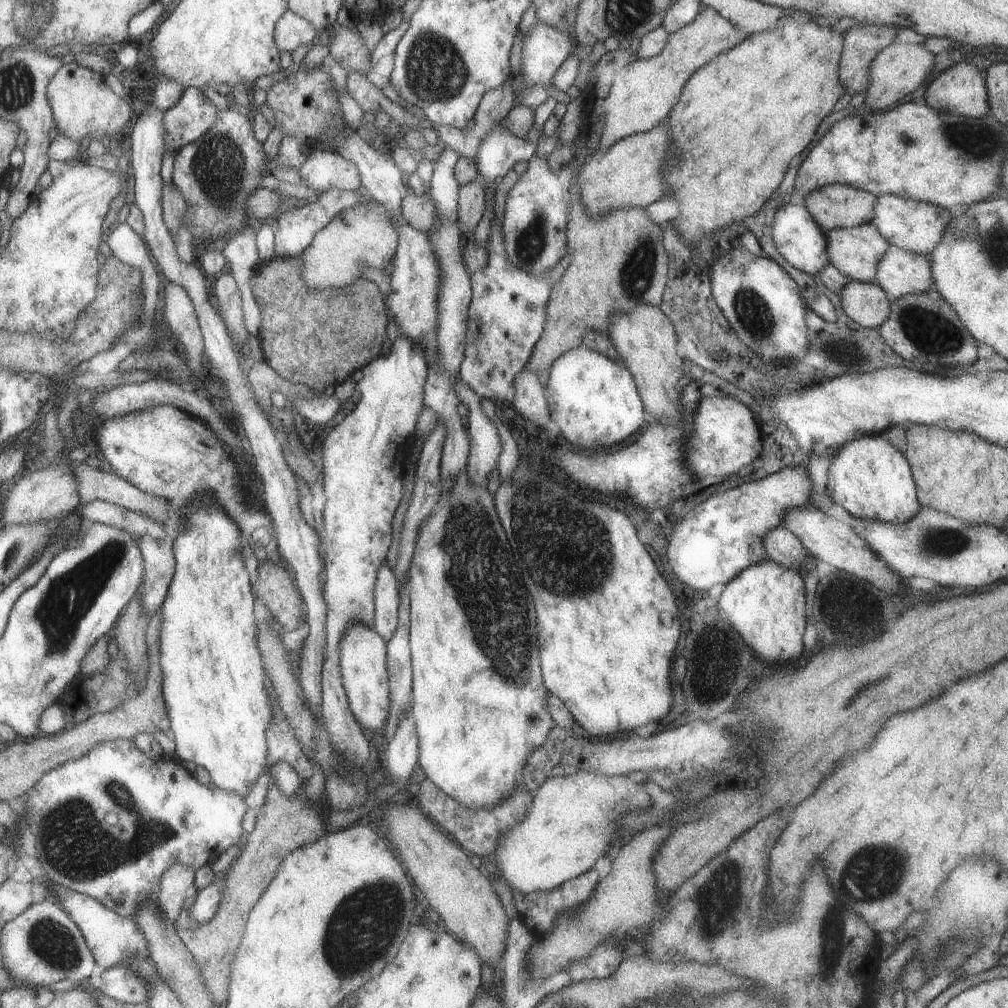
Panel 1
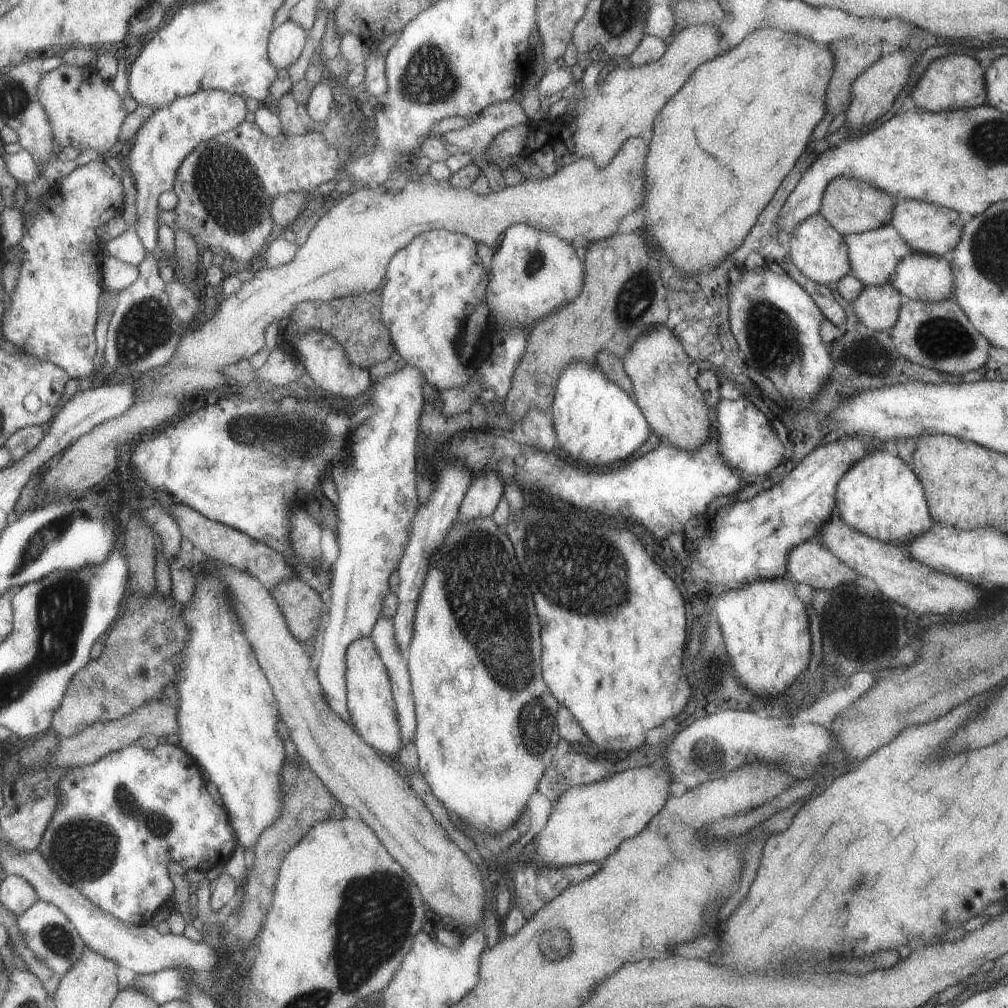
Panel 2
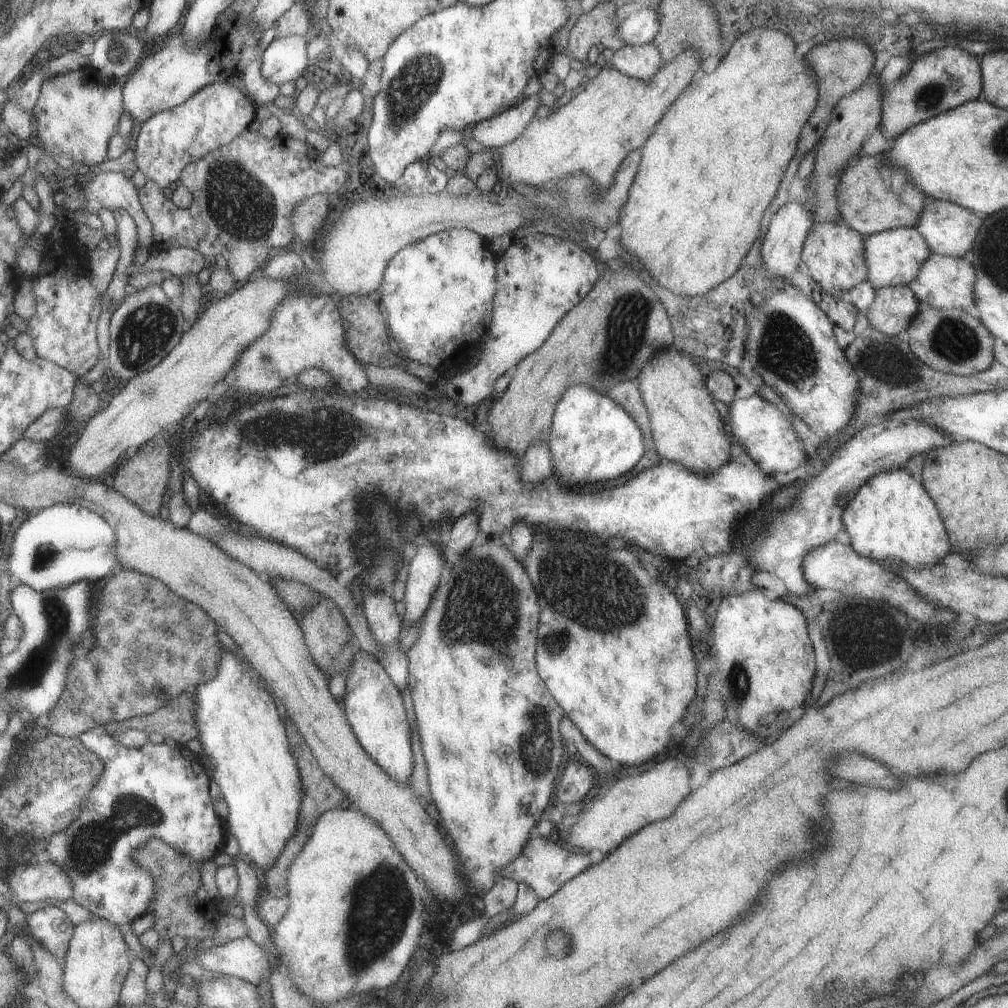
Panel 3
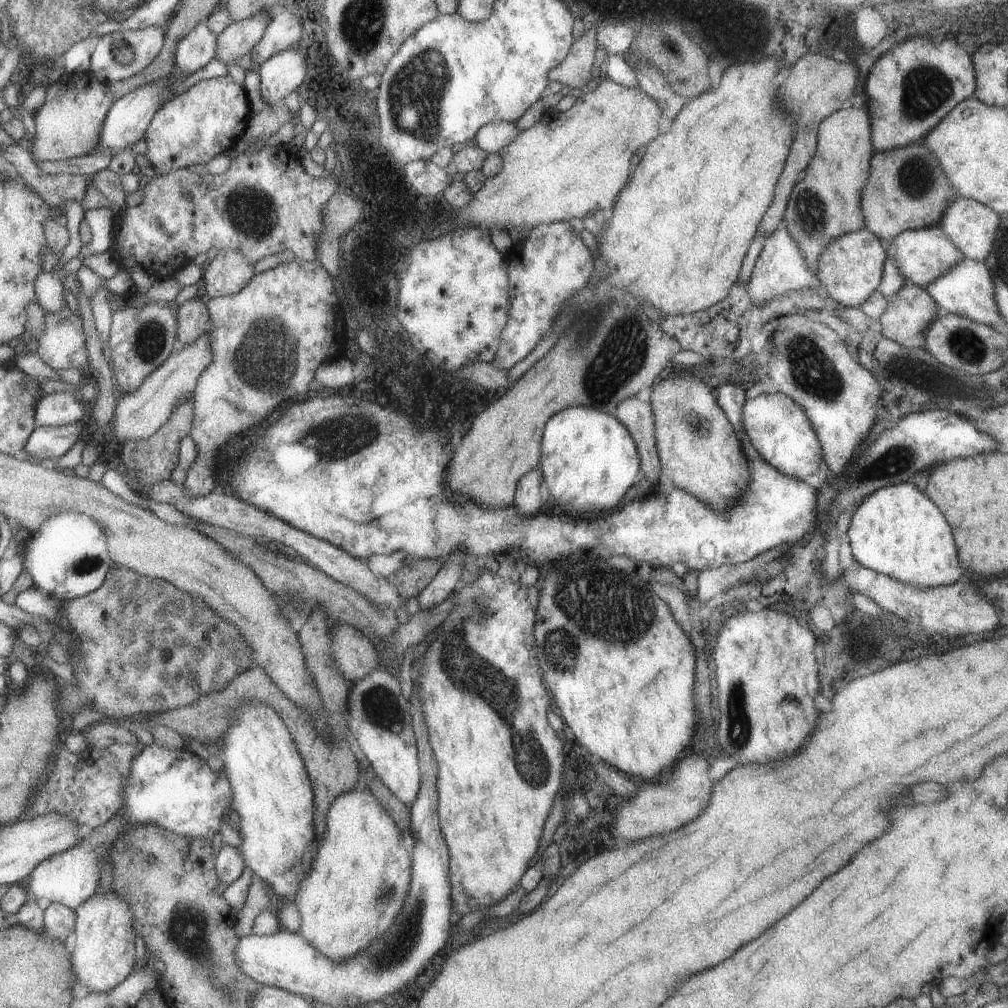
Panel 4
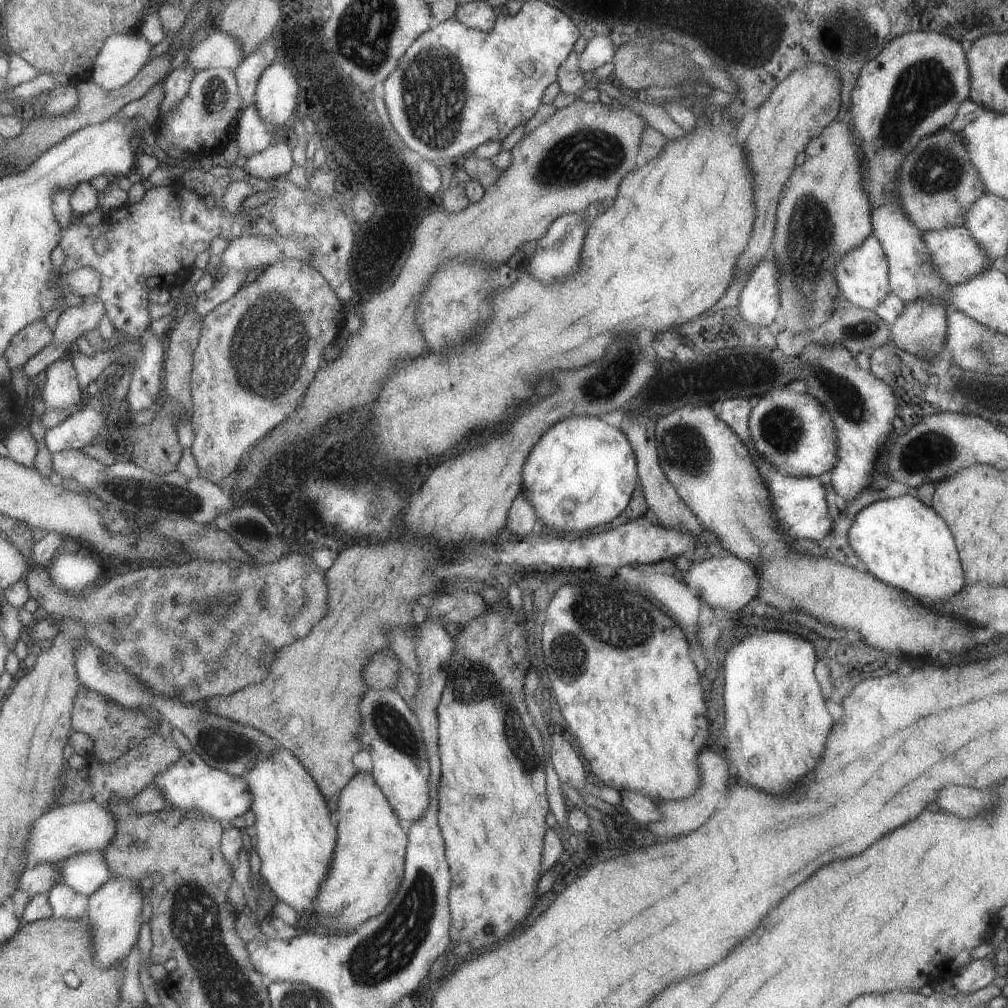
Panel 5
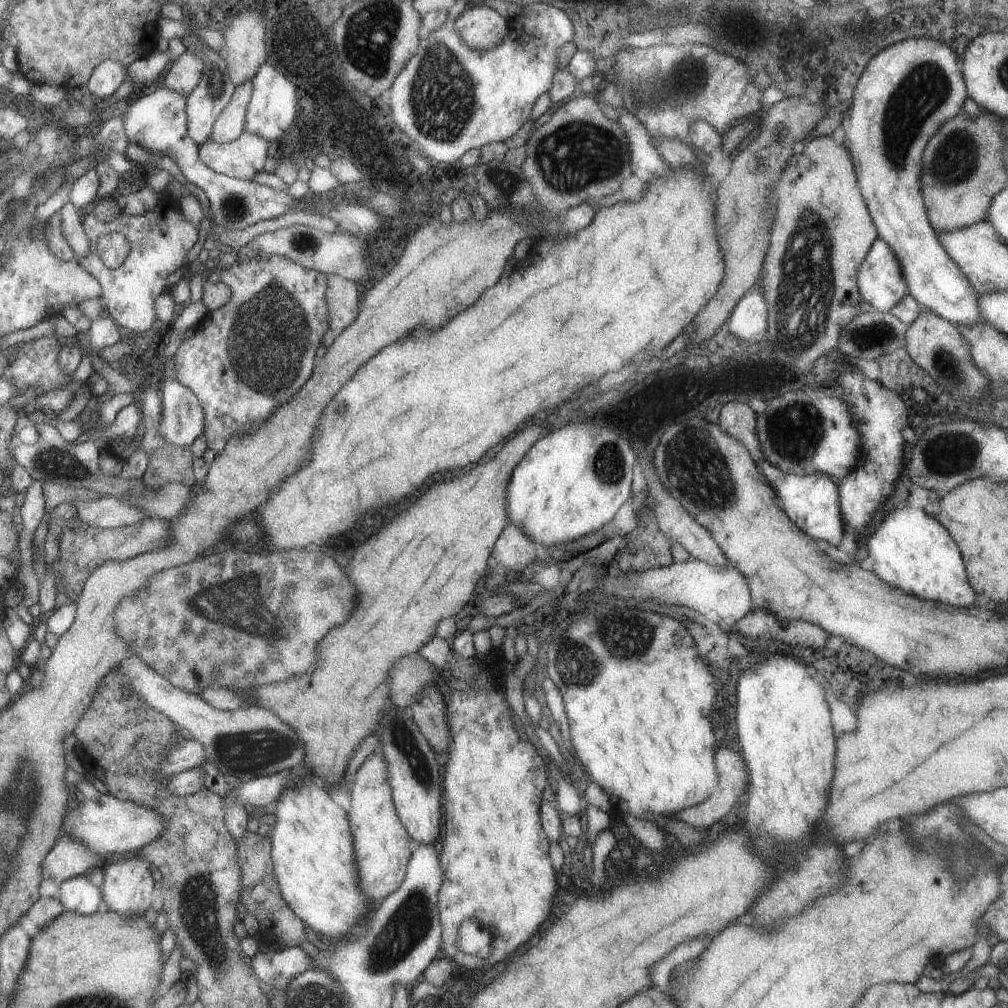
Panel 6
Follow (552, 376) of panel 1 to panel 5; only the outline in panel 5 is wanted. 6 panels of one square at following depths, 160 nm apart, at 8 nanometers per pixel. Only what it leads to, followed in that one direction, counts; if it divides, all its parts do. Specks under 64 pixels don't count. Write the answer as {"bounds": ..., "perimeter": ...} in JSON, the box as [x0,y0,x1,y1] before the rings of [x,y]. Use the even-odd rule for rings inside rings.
{"bounds":[521,416,638,534],"perimeter":[[[596,416],[557,421],[525,457],[521,490],[539,523],[555,534],[603,529],[629,504],[638,479],[633,449],[621,429]]]}

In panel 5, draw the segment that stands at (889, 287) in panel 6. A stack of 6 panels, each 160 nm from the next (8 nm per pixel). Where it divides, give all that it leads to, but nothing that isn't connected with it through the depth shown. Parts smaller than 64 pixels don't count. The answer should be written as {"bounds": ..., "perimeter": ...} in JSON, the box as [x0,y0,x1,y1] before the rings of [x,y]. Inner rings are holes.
{"bounds":[834,234,890,311],"perimeter":[[[871,234],[857,248],[845,253],[834,268],[834,280],[838,290],[851,305],[870,311],[890,292],[888,287],[888,264],[879,241]]]}

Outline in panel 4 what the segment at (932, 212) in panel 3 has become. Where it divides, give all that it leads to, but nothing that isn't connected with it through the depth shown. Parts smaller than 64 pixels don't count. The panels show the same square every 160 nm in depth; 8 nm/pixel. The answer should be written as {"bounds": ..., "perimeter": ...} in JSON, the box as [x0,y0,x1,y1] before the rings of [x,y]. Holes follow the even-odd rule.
{"bounds":[937,197,999,261],"perimeter":[[[959,197],[944,208],[937,226],[941,227],[943,234],[949,237],[950,242],[964,257],[984,261],[988,253],[993,250],[999,220],[999,215],[989,206],[973,199]]]}

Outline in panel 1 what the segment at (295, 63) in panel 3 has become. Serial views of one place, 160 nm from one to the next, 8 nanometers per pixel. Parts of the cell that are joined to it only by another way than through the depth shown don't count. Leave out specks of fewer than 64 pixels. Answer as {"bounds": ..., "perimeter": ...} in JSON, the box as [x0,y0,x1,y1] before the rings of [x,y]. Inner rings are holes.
{"bounds":[273,9,315,53],"perimeter":[[[287,9],[274,24],[273,38],[280,53],[291,53],[297,46],[310,44],[315,32],[309,21]]]}

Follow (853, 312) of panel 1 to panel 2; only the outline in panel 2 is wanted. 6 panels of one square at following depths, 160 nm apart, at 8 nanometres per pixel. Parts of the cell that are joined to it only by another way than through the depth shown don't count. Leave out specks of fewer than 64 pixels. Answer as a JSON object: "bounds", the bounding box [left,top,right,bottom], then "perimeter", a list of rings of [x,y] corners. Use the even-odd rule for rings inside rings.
{"bounds":[851,284,904,331],"perimeter":[[[891,284],[876,287],[867,285],[851,303],[854,315],[872,331],[889,330],[897,320],[900,304],[904,301],[900,292]]]}

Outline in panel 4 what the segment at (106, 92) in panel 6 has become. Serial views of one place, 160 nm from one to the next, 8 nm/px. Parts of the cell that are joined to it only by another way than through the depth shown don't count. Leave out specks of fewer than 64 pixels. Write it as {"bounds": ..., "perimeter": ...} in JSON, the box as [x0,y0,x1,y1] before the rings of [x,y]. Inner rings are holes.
{"bounds":[89,27,165,84],"perimeter":[[[147,27],[146,29],[137,29],[134,31],[127,29],[102,35],[89,57],[89,74],[95,77],[97,82],[103,84],[111,81],[122,81],[132,77],[140,70],[143,70],[161,50],[164,32],[165,29]]]}

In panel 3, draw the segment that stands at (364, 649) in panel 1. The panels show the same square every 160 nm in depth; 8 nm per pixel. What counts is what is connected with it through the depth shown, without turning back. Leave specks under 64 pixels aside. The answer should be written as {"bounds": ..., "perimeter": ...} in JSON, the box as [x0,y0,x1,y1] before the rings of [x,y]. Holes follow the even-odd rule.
{"bounds":[344,650,413,784],"perimeter":[[[361,650],[354,654],[354,661],[345,675],[344,713],[358,743],[385,774],[394,781],[410,784],[408,780],[413,772],[410,726],[405,717],[400,690],[381,664]]]}

